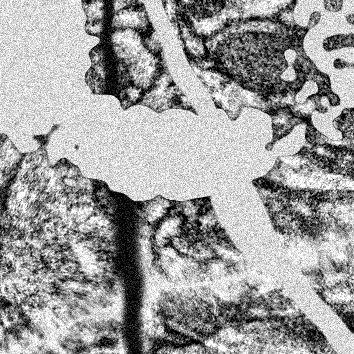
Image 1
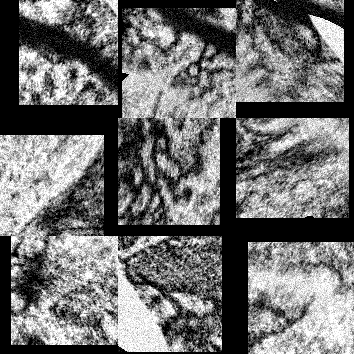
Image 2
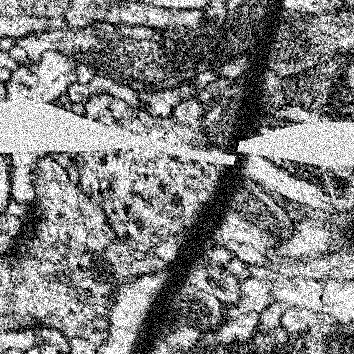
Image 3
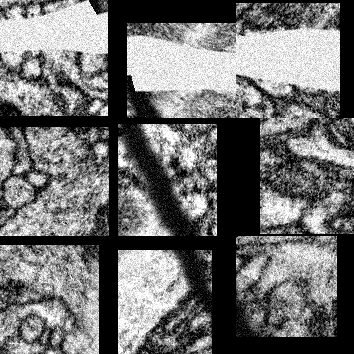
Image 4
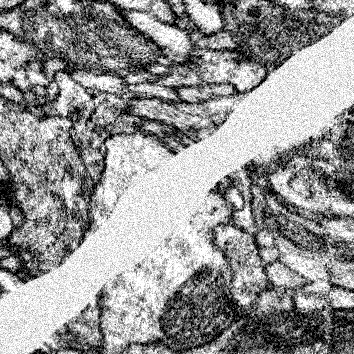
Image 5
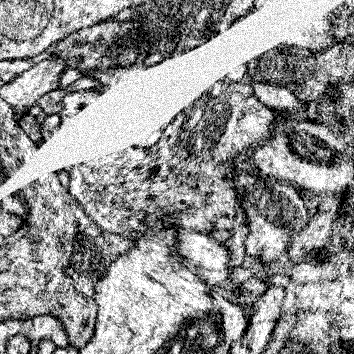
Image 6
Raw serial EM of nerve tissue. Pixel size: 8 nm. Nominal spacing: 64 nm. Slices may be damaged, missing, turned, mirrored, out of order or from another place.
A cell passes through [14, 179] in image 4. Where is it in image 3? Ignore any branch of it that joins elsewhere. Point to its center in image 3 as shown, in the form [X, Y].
[10, 225]

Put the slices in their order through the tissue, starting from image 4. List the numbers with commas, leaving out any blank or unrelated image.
4, 6, 3, 2, 1, 5

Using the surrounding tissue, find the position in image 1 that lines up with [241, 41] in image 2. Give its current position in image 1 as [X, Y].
[177, 238]

